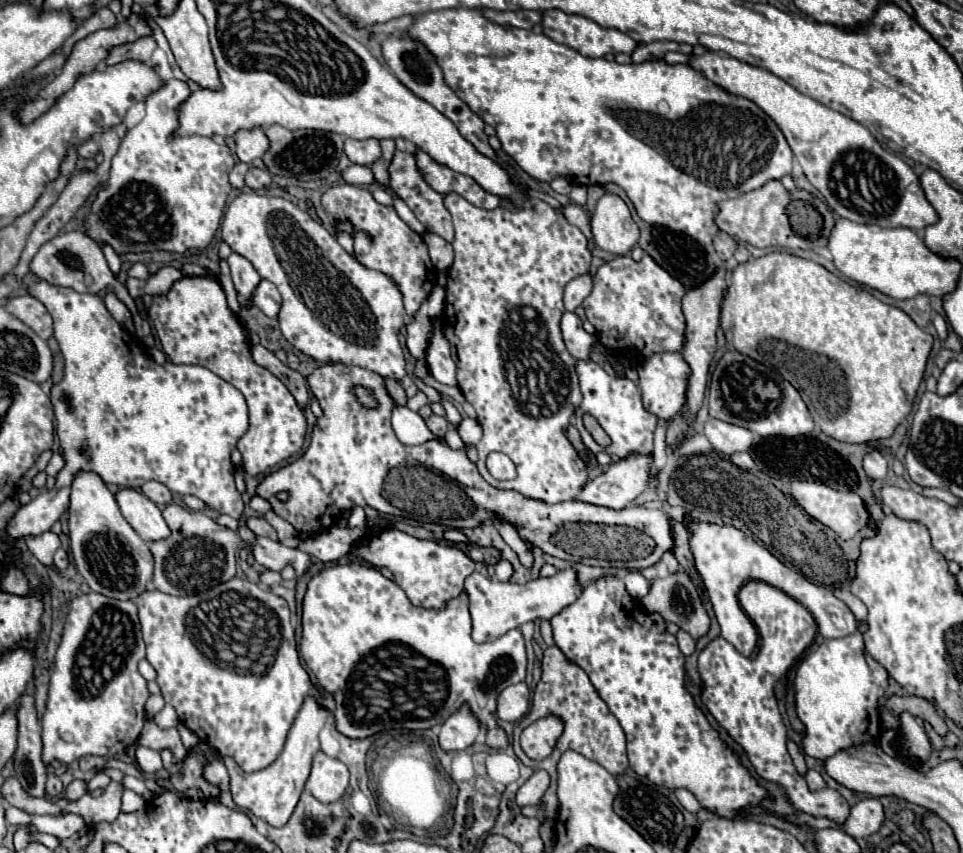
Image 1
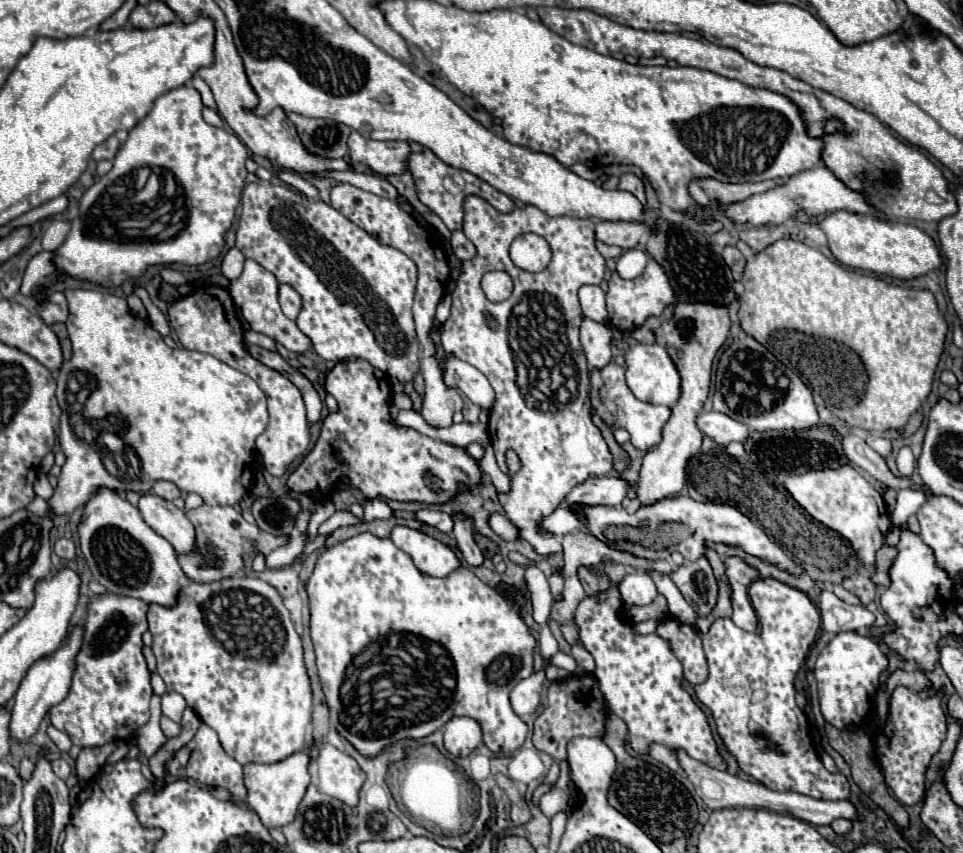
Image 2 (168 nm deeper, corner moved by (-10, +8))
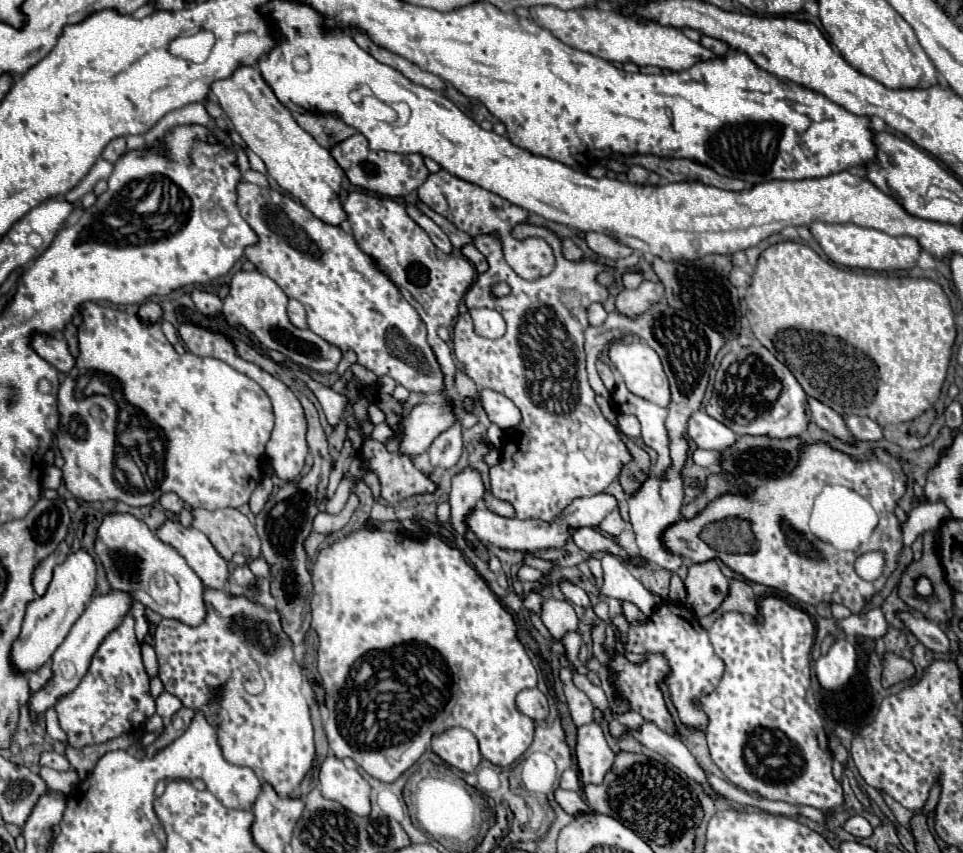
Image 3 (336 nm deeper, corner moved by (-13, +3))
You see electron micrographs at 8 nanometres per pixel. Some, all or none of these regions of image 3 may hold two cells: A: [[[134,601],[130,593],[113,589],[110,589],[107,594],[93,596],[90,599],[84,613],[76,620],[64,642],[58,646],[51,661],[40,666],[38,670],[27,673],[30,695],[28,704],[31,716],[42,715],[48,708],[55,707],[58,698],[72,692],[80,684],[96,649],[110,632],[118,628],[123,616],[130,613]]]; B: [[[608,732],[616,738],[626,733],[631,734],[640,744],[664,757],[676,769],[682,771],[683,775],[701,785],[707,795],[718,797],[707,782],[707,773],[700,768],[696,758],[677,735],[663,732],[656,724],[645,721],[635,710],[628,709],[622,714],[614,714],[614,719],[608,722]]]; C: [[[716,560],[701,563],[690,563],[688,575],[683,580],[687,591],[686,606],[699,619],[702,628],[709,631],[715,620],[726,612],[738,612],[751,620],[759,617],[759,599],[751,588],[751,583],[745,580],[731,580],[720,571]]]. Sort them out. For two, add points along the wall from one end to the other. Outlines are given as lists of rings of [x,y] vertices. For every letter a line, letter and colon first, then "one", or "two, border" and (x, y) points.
A: two, border (49, 663), (53, 675), (30, 696)
B: two, border (614, 719), (616, 718), (621, 723), (633, 728), (638, 728), (645, 721)
C: two, border (730, 581), (727, 596), (721, 604), (699, 619)

